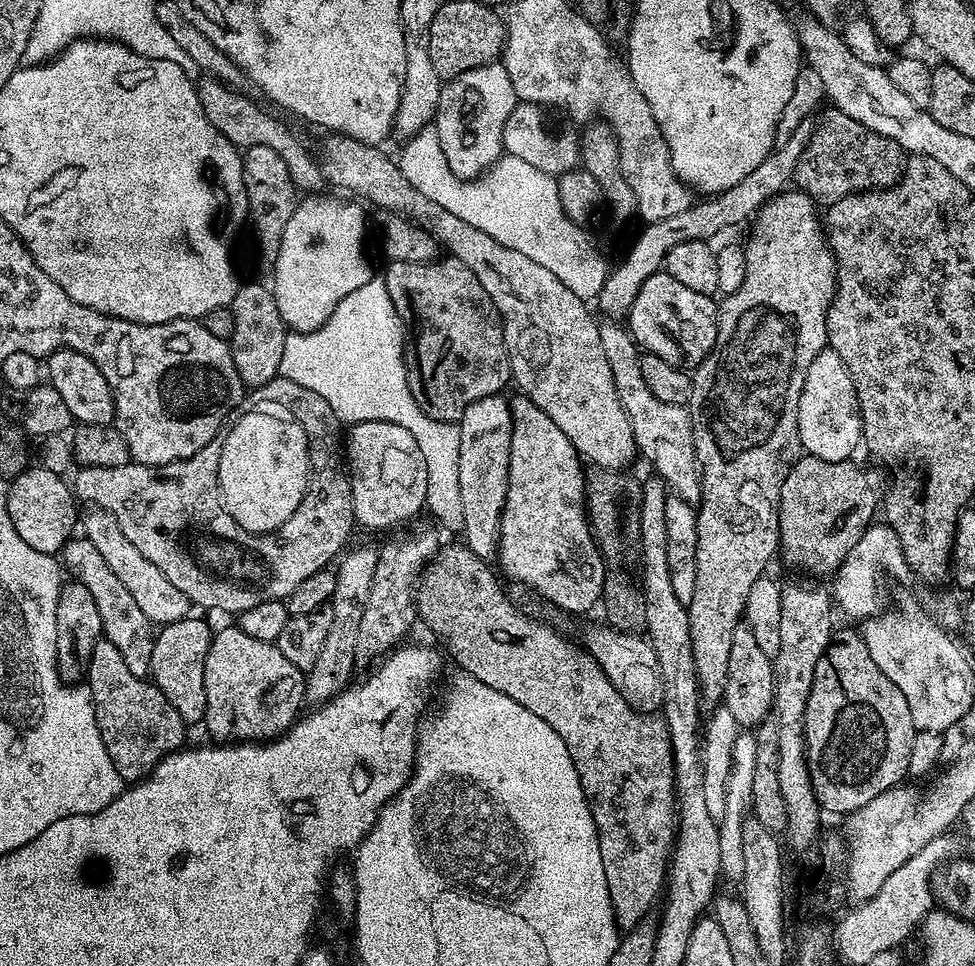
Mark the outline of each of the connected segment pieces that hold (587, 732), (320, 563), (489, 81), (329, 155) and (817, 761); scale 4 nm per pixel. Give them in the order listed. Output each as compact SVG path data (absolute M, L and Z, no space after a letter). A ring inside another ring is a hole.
M463 542L457 544L445 543L443 547L437 551L436 555L424 565L423 572L420 573L420 583L416 586L415 602L417 617L433 632L436 636L444 639L446 647L452 651L452 656L461 664L463 671L469 676L478 678L478 682L482 682L486 686L490 686L494 690L498 690L502 694L506 694L510 698L514 698L514 702L518 702L522 706L526 706L526 710L530 710L534 714L538 714L538 718L542 718L542 722L546 722L554 729L562 738L562 742L566 742L566 750L570 750L570 758L574 762L574 770L578 770L578 778L580 785L584 791L584 797L588 803L590 814L596 823L596 831L598 832L598 842L602 850L602 870L606 870L606 882L610 890L610 902L612 909L616 915L616 923L621 929L627 930L635 928L641 920L649 915L648 912L652 908L652 903L656 899L659 901L662 896L662 889L666 884L666 873L670 863L670 853L674 847L676 839L676 830L678 827L678 809L676 806L676 771L674 770L674 762L672 761L672 740L668 737L668 725L660 714L649 714L646 712L636 711L628 704L626 698L622 698L622 694L616 692L616 688L606 678L606 674L600 669L600 663L595 660L591 651L585 650L583 647L571 644L568 640L563 640L558 633L547 628L544 624L539 624L536 620L531 620L524 613L512 605L507 594L500 589L500 584L496 581L497 573L491 572L489 561L478 558Z
M328 432L325 436L313 435L309 439L308 450L309 453L314 454L315 471L309 475L306 494L302 498L298 510L294 510L292 517L281 528L273 532L247 532L242 530L242 526L238 526L238 522L234 522L234 518L230 518L230 514L224 508L224 502L220 498L218 458L222 458L223 445L223 439L217 438L212 440L206 446L202 446L202 450L198 450L198 454L167 465L163 470L150 468L146 464L137 464L135 462L129 462L118 470L115 468L80 468L77 471L76 484L74 480L74 495L77 501L84 503L85 500L88 506L95 506L106 510L110 514L114 514L118 526L122 526L122 534L126 534L126 538L130 542L134 542L136 549L146 558L150 558L150 562L154 562L154 566L158 566L158 570L162 570L162 574L166 574L166 578L170 578L170 582L174 582L174 586L178 586L178 590L182 590L182 594L186 594L186 598L195 607L197 604L200 608L217 608L220 612L239 614L250 610L250 606L258 606L258 602L270 602L271 600L287 601L288 596L294 594L294 590L298 590L298 586L302 586L302 582L306 582L306 578L310 578L310 574L320 572L324 568L329 567L345 551L346 545L349 543L349 541L347 542L348 535L351 534L352 528L354 529L356 515L352 505L352 481L348 478L346 464L342 459L341 453L340 456L336 453L336 436L334 433ZM316 468L320 472L332 472L332 477L323 476L322 473L316 472Z
M503 63L480 64L476 68L458 74L447 81L440 89L434 127L438 134L438 142L442 146L442 154L446 154L446 162L455 176L467 182L484 175L495 160L499 160L504 152L504 127L506 118L514 110L518 97L510 78L506 74Z
M339 134L325 135L320 144L318 160L322 165L324 179L329 185L337 184L345 188L353 197L370 203L376 210L395 212L398 216L407 216L416 221L421 228L427 230L441 249L444 248L451 259L462 262L482 282L482 290L490 298L500 317L500 325L504 327L504 345L508 351L508 361L512 367L512 380L519 391L528 396L538 410L550 414L550 422L570 438L577 452L589 465L600 470L624 470L632 459L637 459L638 449L634 442L634 430L630 430L630 418L626 418L626 410L622 410L622 402L618 402L618 392L614 390L614 376L610 370L610 362L606 362L606 350L602 350L600 324L592 317L589 305L574 290L570 290L546 266L538 266L526 254L518 254L518 250L510 250L510 246L502 246L486 230L478 230L478 226L470 226L470 222L462 222L458 214L450 214L446 206L434 202L422 190L414 190L410 182L402 174L399 163L392 160L375 144L367 144L349 136Z
M837 627L833 631L831 644L822 654L822 658L818 658L818 666L814 666L814 682L810 686L810 698L806 698L806 714L804 715L804 741L808 755L808 769L814 786L814 794L818 798L821 809L825 813L844 812L843 814L850 814L864 806L866 802L870 802L870 798L876 798L878 794L899 785L903 781L900 779L905 779L908 776L910 746L914 742L917 731L910 718L910 706L906 706L906 694L902 694L902 690L898 690L898 686L894 686L894 682L890 682L890 678L886 678L886 674L882 674L882 670L878 670L874 658L870 658L870 650L866 650L863 635L857 629L855 632L852 628Z

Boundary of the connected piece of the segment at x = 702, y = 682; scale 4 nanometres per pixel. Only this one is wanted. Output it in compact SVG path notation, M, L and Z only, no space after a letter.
M783 190L772 199L765 201L757 209L748 232L748 242L743 245L746 256L746 276L742 286L738 290L725 295L718 308L718 319L716 321L716 341L706 359L695 365L691 373L692 389L687 402L689 416L692 417L692 433L694 434L694 446L696 447L696 462L700 470L700 503L696 513L698 522L698 579L694 586L694 598L686 605L688 609L688 621L690 622L690 642L694 650L694 670L698 674L698 686L700 687L700 703L705 709L711 710L724 699L724 687L726 686L726 674L730 666L730 642L734 642L734 630L741 627L742 613L746 606L746 594L750 594L750 586L758 577L769 571L768 563L772 555L777 555L780 547L780 495L782 494L782 482L786 482L786 474L794 466L794 462L800 459L802 449L800 447L800 435L798 434L798 398L802 394L802 382L806 378L806 370L816 355L826 347L828 343L828 331L826 330L826 318L828 317L828 305L832 295L836 293L836 259L828 249L826 233L822 227L821 217L816 216L817 201L805 192L799 190Z

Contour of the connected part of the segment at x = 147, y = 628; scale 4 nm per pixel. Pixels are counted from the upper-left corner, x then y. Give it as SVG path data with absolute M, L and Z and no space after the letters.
M87 538L69 540L62 549L62 564L71 579L82 582L82 586L90 590L90 595L98 605L98 614L102 614L103 639L118 646L122 662L126 662L130 674L147 677L152 671L152 651L156 641L154 625L146 618L146 614L142 614L142 609L138 602L134 602L130 590L126 590L126 586L122 586L120 579L115 576L114 570L110 570L110 565L103 560L100 551L94 547L94 542Z

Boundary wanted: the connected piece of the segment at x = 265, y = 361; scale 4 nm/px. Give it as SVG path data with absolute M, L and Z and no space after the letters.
M241 283L230 307L234 318L234 332L230 343L238 378L242 378L249 389L263 389L264 385L280 376L282 350L286 347L290 329L282 322L282 314L278 314L278 304L267 283Z

